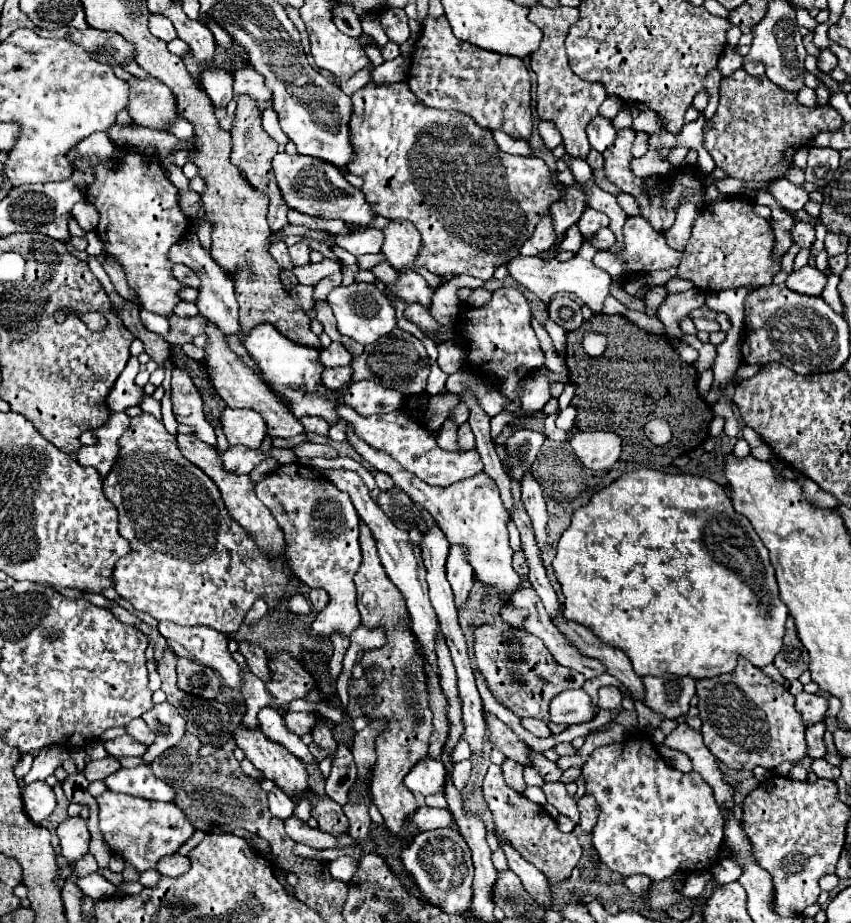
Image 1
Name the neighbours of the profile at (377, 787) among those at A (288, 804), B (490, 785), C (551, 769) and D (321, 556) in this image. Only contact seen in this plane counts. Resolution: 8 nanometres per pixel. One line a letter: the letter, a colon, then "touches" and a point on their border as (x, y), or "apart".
A: apart
B: apart
C: apart
D: touches (357, 571)

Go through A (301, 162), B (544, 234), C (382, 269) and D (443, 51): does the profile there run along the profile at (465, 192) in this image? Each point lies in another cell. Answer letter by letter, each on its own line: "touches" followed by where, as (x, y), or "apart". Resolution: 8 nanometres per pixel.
A: touches (369, 202)
B: touches (533, 232)
C: apart
D: touches (446, 109)

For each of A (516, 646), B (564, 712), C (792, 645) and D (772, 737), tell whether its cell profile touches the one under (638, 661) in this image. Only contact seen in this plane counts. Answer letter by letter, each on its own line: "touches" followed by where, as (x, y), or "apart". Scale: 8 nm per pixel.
A: apart
B: apart
C: touches (782, 639)
D: touches (734, 668)

